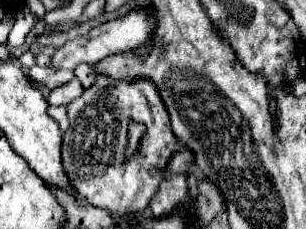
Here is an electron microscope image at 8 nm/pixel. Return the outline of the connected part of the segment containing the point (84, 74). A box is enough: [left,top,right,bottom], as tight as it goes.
[77,65,97,89]

